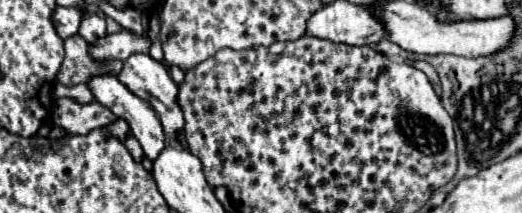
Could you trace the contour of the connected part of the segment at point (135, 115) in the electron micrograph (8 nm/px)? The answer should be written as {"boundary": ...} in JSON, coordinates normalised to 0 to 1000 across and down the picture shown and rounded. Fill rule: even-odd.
{"boundary":[[[199,352],[199,362],[176,362],[169,380],[180,455],[188,484],[195,484],[199,502],[207,502],[222,549],[238,549],[238,568],[245,568],[257,643],[268,662],[276,718],[287,737],[287,746],[299,746],[303,718],[314,700],[318,662],[314,662],[314,606],[307,587],[307,559],[299,549],[299,521],[291,512],[291,493],[284,493],[284,474],[261,455],[257,437],[249,437],[222,362],[211,362],[211,352]]]}

